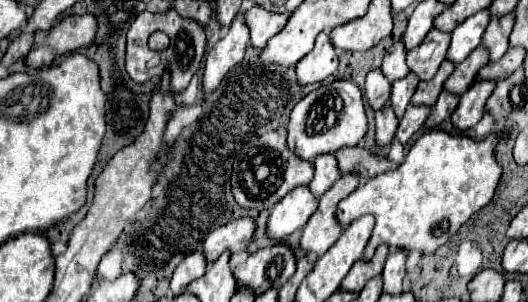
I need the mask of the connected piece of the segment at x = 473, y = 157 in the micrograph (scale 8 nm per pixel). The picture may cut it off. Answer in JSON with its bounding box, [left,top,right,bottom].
[338,130,510,260]

